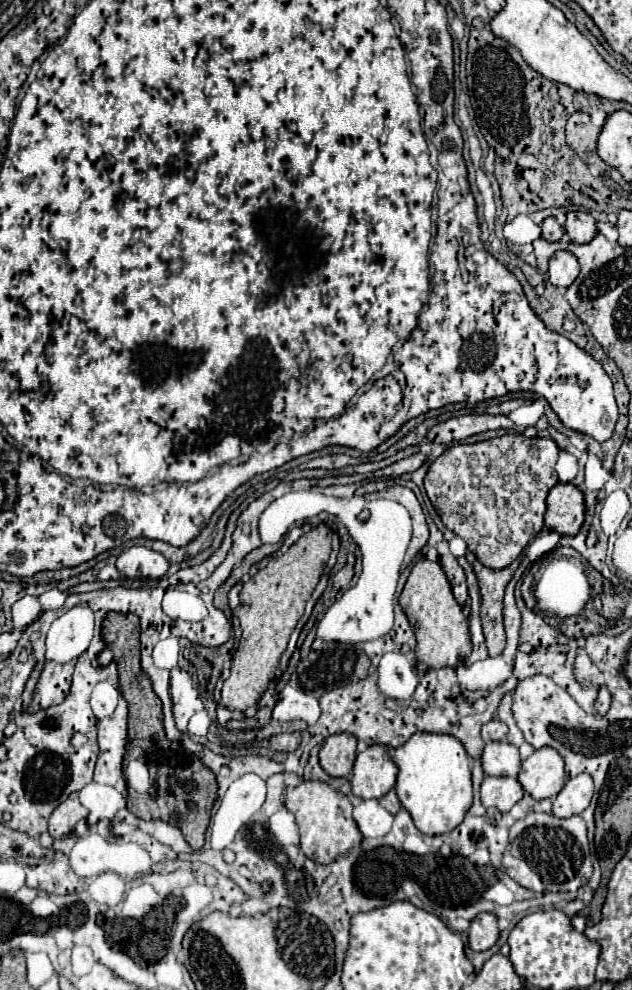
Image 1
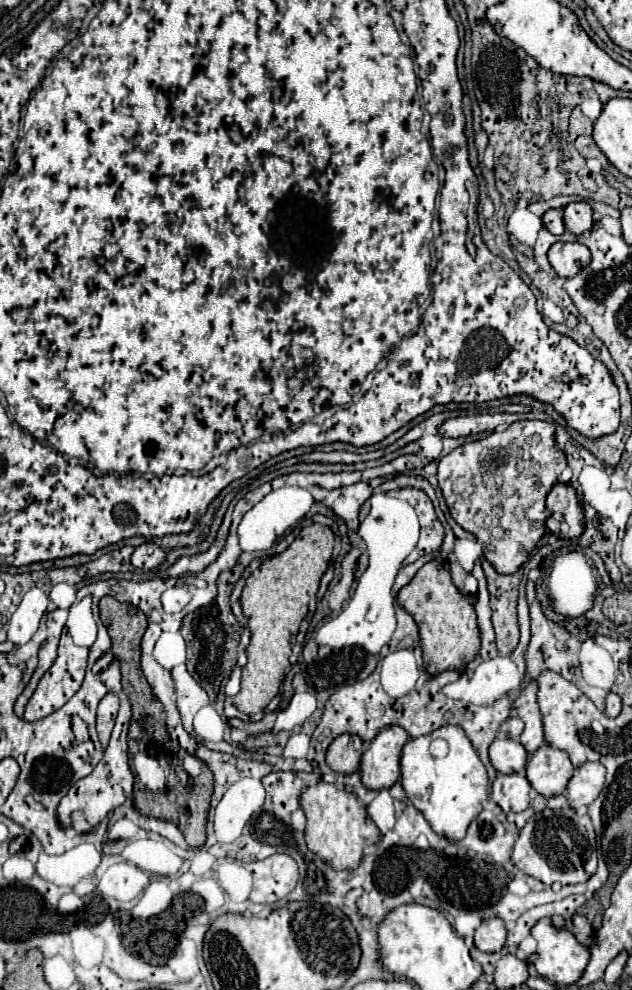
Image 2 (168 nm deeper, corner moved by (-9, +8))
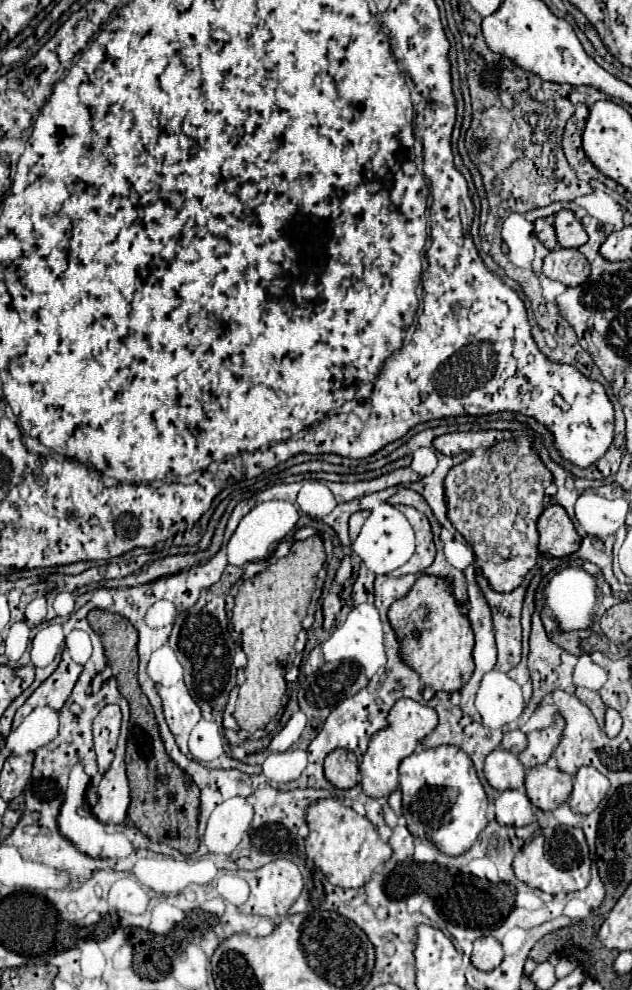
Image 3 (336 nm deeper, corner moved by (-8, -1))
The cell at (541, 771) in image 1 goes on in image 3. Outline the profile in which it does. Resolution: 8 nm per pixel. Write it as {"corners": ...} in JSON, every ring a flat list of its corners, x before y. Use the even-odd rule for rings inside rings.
{"corners":[[536,765,530,769,530,775,526,775,526,795,530,801,542,809,556,809,562,805,570,791,572,791,572,777,556,767,548,765]]}

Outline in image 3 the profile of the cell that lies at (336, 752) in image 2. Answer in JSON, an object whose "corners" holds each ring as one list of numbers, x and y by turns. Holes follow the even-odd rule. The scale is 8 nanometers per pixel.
{"corners":[[348,749,332,751,324,761,324,775,334,787,350,789,360,781,356,755]]}

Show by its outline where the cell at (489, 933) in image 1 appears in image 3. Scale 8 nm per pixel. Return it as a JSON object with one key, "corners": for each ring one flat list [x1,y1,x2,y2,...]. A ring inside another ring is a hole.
{"corners":[[486,935,474,941,474,951,472,951,474,967,482,971,492,971,494,967,500,965,500,961,502,961,502,945,498,939]]}

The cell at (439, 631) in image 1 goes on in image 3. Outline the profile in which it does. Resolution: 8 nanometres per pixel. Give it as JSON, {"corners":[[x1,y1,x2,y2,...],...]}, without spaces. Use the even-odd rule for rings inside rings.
{"corners":[[420,575,410,593,390,605,388,619,400,639,402,659,420,675,424,685,430,685,434,691,452,693,470,679,474,671,474,633,442,577]]}

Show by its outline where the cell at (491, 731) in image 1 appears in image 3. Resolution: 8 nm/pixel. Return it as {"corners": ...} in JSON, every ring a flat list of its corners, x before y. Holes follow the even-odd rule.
{"corners":[[520,729,508,731,508,733,504,735,504,739,502,739,502,747,504,747,506,751,510,751,510,753,516,753,516,755,518,755,520,751,524,751,526,745,528,745,528,739,526,739,526,735,524,735]]}

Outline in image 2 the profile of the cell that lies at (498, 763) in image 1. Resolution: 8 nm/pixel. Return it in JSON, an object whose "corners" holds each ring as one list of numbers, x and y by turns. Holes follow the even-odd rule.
{"corners":[[505,736,495,738,489,746,489,758,499,774,525,774,527,752,515,740,509,740]]}

